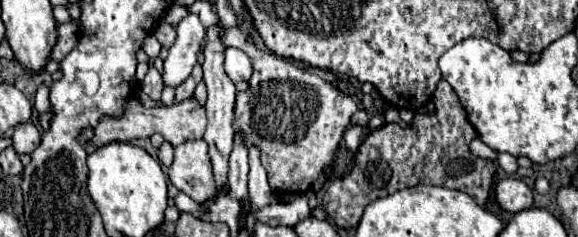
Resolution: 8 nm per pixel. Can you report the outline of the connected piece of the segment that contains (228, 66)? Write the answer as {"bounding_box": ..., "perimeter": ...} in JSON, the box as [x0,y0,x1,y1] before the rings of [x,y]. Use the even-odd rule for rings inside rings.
{"bounding_box":[223,48,253,84],"perimeter":[[[227,48],[225,50],[225,64],[223,66],[225,66],[225,74],[235,84],[239,80],[243,80],[243,76],[247,76],[247,80],[249,80],[251,72],[253,72],[249,56],[243,50],[239,50],[239,48]]]}

